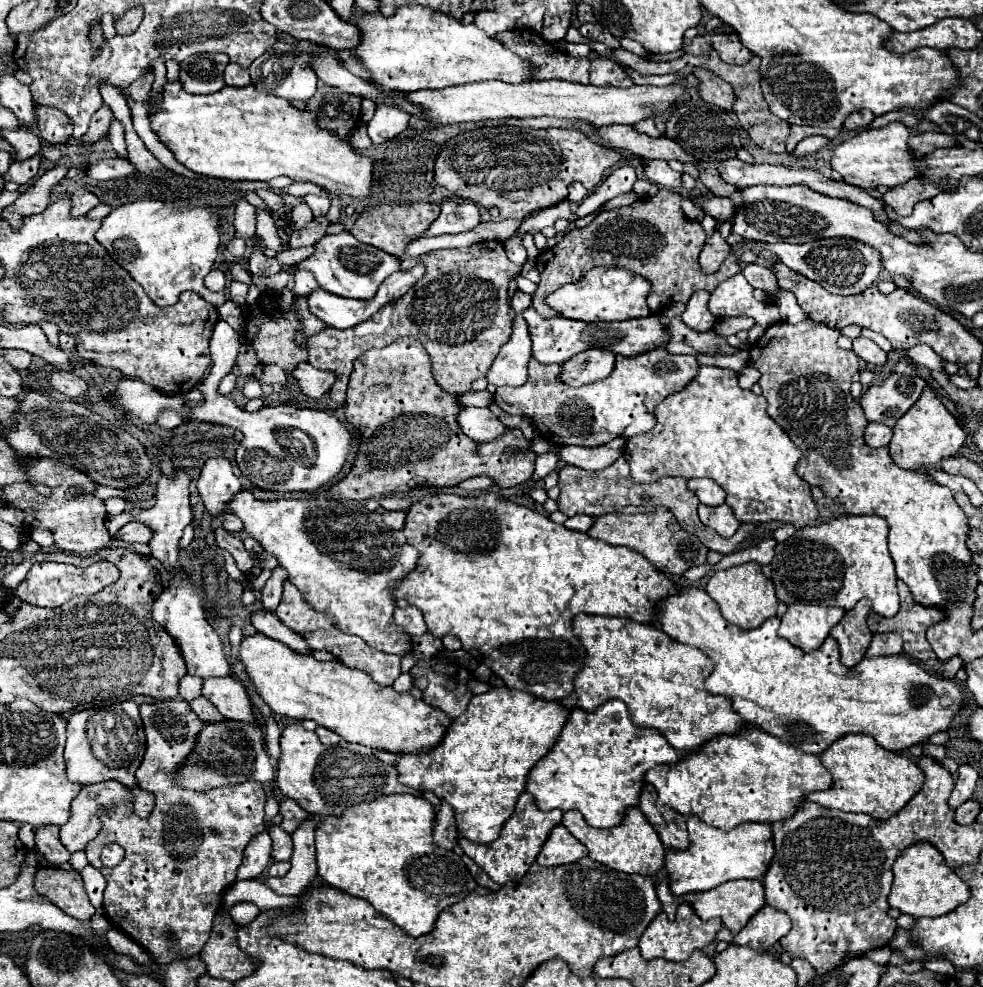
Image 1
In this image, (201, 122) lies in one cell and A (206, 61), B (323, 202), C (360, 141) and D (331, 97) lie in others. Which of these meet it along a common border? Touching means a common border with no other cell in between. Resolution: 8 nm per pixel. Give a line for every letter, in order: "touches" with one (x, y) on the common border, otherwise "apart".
A: touches (197, 93)
B: touches (330, 206)
C: touches (353, 147)
D: touches (315, 120)

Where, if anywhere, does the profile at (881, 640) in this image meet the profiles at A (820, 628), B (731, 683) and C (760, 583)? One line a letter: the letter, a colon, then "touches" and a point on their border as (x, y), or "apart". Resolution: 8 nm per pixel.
A: apart
B: touches (883, 654)
C: apart

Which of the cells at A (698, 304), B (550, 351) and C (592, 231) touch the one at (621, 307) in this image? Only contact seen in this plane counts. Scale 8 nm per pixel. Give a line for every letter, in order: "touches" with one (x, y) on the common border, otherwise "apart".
A: apart
B: touches (601, 322)
C: touches (603, 266)

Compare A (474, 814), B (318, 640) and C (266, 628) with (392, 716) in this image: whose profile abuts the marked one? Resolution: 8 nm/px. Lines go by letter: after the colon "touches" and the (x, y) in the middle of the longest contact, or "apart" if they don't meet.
A: touches (430, 749)
B: touches (365, 673)
C: touches (283, 643)

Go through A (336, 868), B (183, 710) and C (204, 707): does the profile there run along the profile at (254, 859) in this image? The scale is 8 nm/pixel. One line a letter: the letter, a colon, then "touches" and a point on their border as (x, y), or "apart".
A: apart
B: touches (244, 851)
C: apart

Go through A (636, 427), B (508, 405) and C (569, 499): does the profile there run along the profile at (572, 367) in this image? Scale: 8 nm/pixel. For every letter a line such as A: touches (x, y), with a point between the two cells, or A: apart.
A: apart
B: touches (586, 383)
C: apart

